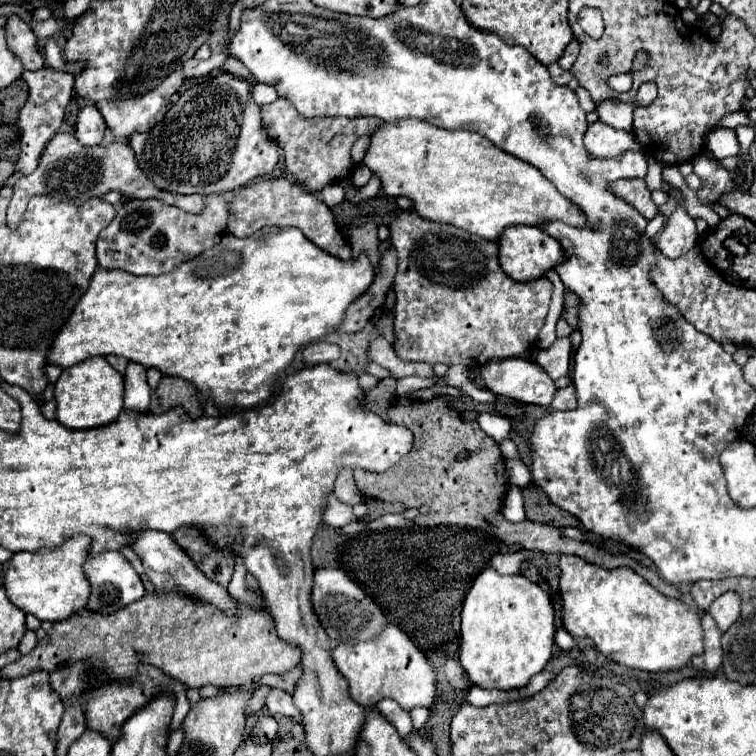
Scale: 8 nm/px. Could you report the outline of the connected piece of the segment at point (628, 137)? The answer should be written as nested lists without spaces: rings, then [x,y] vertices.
[[[600,121],[588,125],[588,131],[584,135],[584,145],[586,145],[588,153],[596,155],[596,159],[612,159],[628,149],[632,149],[632,151],[642,149],[640,143],[636,143],[632,133],[608,127]]]

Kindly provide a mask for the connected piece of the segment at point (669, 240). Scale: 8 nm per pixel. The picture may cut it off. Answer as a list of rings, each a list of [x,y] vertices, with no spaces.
[[[678,207],[672,213],[672,217],[666,221],[664,231],[658,239],[658,247],[666,257],[676,259],[684,255],[690,247],[694,247],[696,237],[698,237],[698,231],[696,231],[694,219],[682,207]]]

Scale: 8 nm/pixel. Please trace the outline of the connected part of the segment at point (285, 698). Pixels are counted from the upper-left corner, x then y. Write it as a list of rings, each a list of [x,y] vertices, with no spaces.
[[[272,688],[266,697],[266,709],[272,715],[284,715],[284,717],[290,717],[300,723],[300,711],[296,711],[292,695],[284,693],[282,689]]]

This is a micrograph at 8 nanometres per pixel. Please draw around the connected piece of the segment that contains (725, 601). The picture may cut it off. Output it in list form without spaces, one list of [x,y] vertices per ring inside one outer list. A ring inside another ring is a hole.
[[[726,591],[710,605],[708,613],[716,621],[718,629],[724,633],[740,615],[740,595],[736,595],[734,591]]]

